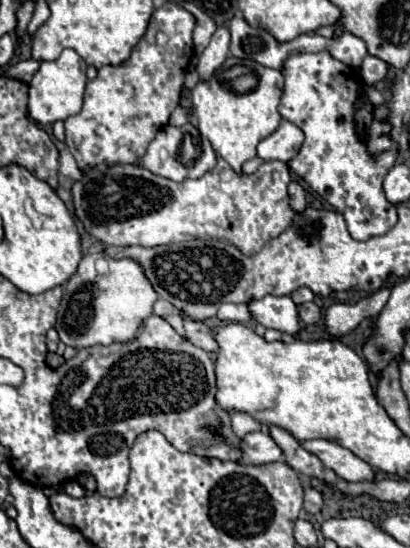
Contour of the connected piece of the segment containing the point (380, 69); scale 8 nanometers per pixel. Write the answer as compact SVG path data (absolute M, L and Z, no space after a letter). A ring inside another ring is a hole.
M367 56L363 60L363 64L361 64L361 74L363 74L363 78L365 78L365 82L369 86L381 82L387 76L387 72L389 72L387 64L381 58L377 58L377 56Z

